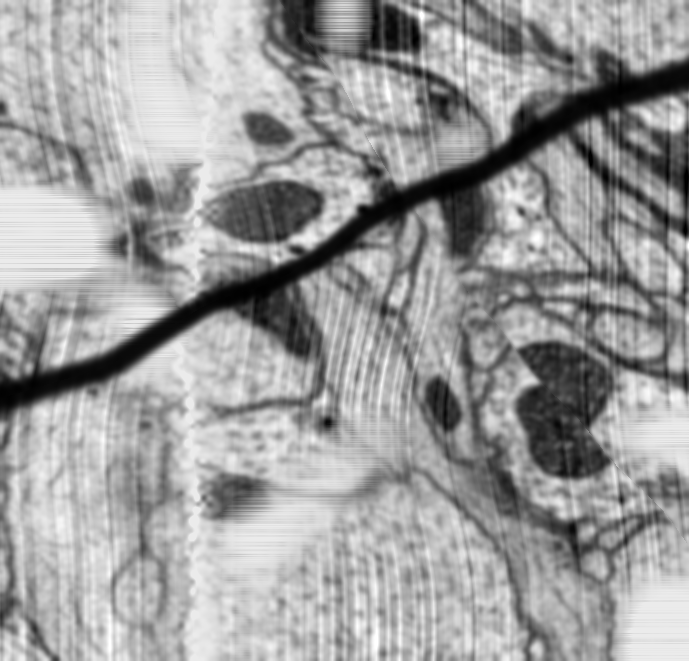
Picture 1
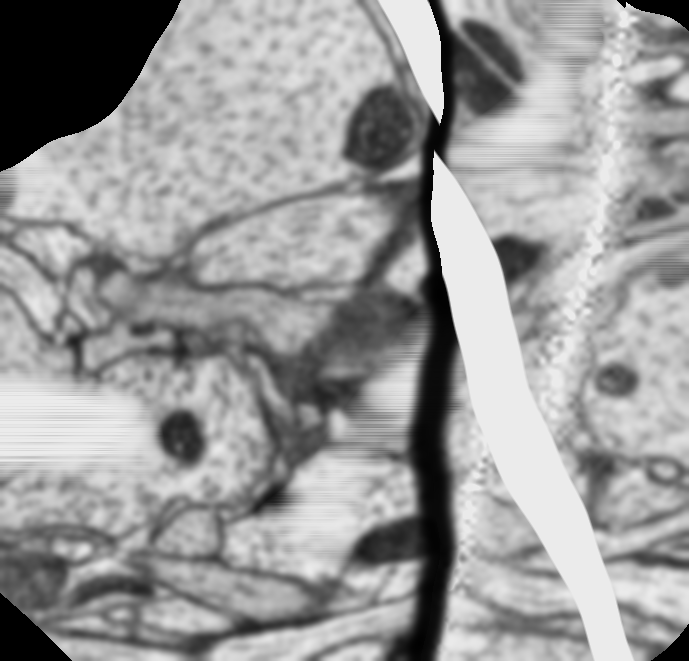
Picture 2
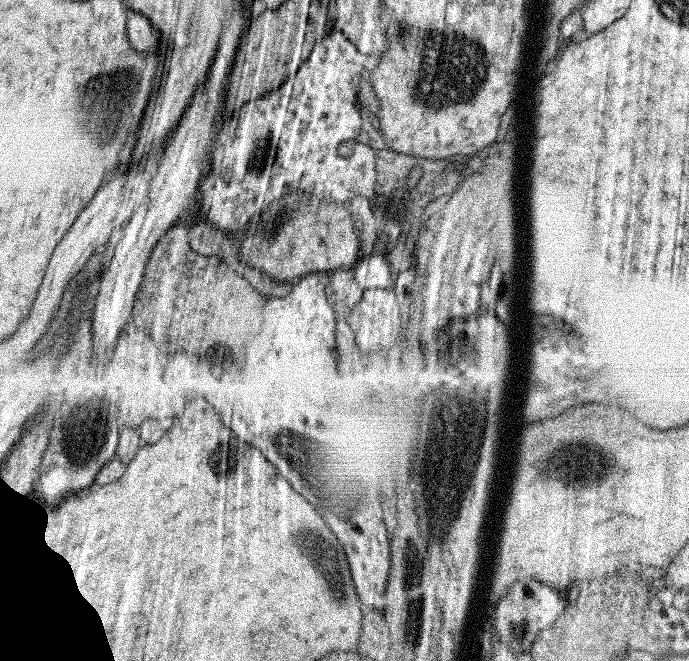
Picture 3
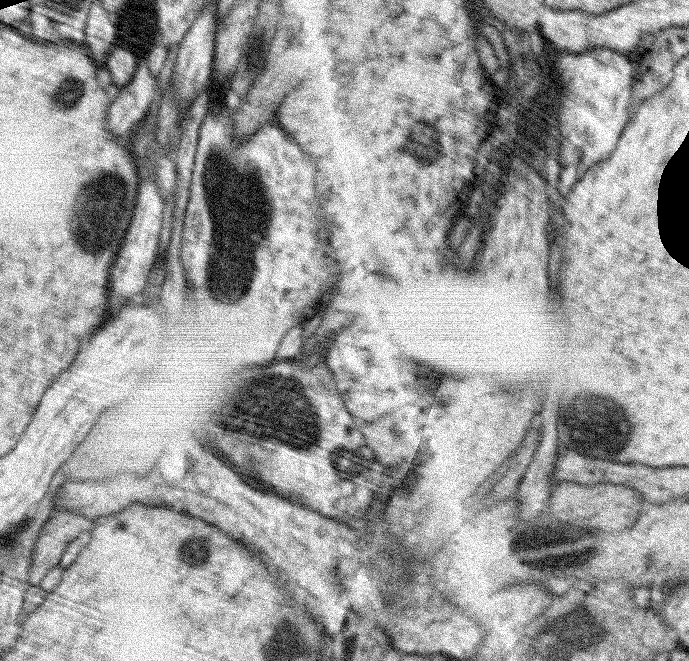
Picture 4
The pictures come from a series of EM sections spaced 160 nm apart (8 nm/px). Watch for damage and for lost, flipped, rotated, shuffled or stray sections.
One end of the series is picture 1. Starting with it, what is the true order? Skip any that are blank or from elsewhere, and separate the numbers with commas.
1, 3, 2, 4

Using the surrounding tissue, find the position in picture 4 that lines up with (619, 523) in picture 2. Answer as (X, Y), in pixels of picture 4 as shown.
(67, 491)

